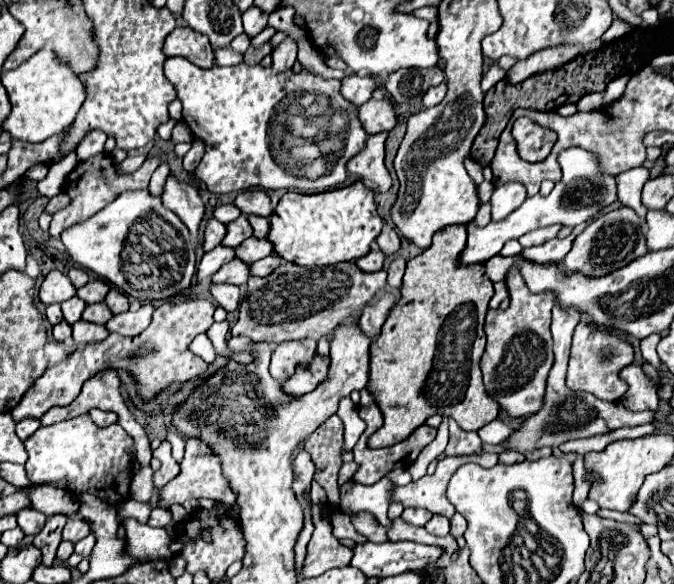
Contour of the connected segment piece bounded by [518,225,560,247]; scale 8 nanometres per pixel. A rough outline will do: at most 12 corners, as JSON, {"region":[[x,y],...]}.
{"region":[[560,225],[536,231],[520,237],[522,247],[534,247],[554,239]]}

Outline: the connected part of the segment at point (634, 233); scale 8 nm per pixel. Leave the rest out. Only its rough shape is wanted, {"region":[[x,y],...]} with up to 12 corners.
{"region":[[634,209],[596,217],[574,239],[566,275],[604,277],[648,245]]}

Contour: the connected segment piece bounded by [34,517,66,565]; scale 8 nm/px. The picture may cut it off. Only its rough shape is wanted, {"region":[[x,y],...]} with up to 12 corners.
{"region":[[48,517],[34,537],[44,565],[52,565],[62,541],[64,517]]}

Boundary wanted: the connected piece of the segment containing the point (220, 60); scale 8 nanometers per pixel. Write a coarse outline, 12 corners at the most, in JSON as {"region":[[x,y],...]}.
{"region":[[214,49],[216,65],[238,65],[243,54],[232,49]]}

